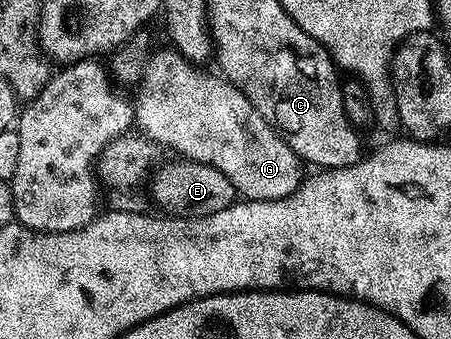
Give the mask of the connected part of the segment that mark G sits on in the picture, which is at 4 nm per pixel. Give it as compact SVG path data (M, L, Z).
M172 47L158 48L149 58L149 63L142 76L135 100L135 125L144 136L156 141L162 147L173 147L184 160L198 161L223 171L231 179L238 194L247 201L274 201L291 195L301 186L303 174L302 162L291 151L284 136L274 129L255 107L224 77L204 73L204 68L188 61L182 53Z

